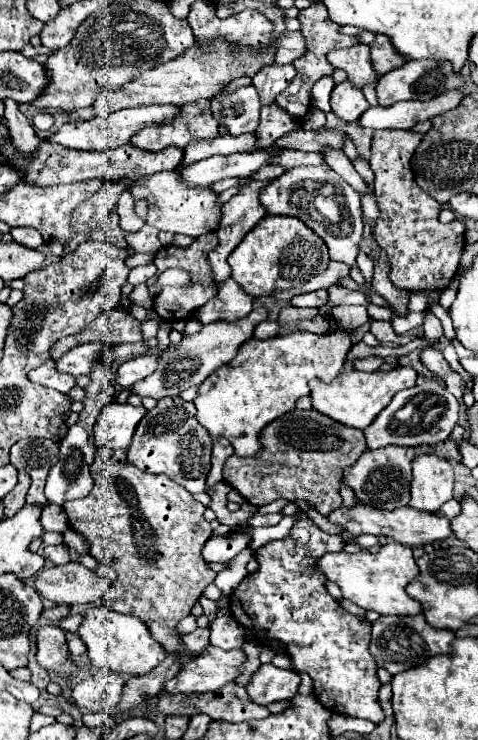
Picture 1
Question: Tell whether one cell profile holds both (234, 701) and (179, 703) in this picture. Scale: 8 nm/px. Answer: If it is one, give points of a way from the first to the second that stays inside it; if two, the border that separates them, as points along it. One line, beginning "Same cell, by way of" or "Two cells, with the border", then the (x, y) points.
Same cell, by way of (207, 708)

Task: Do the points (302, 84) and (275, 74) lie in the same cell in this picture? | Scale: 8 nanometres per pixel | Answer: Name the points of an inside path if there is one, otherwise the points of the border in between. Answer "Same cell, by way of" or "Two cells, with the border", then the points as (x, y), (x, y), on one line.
Two cells, with the border (274, 104), (277, 94), (283, 92), (287, 85), (295, 78), (296, 69), (293, 67), (293, 64)

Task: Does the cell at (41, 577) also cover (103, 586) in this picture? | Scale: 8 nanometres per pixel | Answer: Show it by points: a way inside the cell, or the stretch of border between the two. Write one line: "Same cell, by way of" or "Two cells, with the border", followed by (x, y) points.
Same cell, by way of (48, 588)

